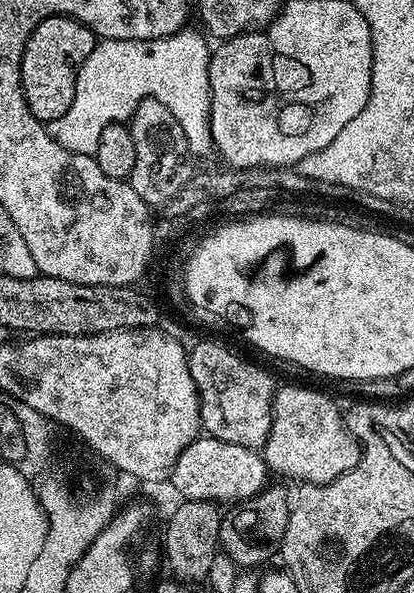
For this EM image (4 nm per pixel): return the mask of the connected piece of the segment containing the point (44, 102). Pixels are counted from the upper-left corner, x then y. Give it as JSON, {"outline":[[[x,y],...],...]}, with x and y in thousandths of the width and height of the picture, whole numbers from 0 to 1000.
{"outline":[[[111,30],[80,47],[51,101],[51,135],[60,169],[94,206],[121,209],[167,189],[191,116],[225,88],[232,69],[234,59],[181,30]]]}

